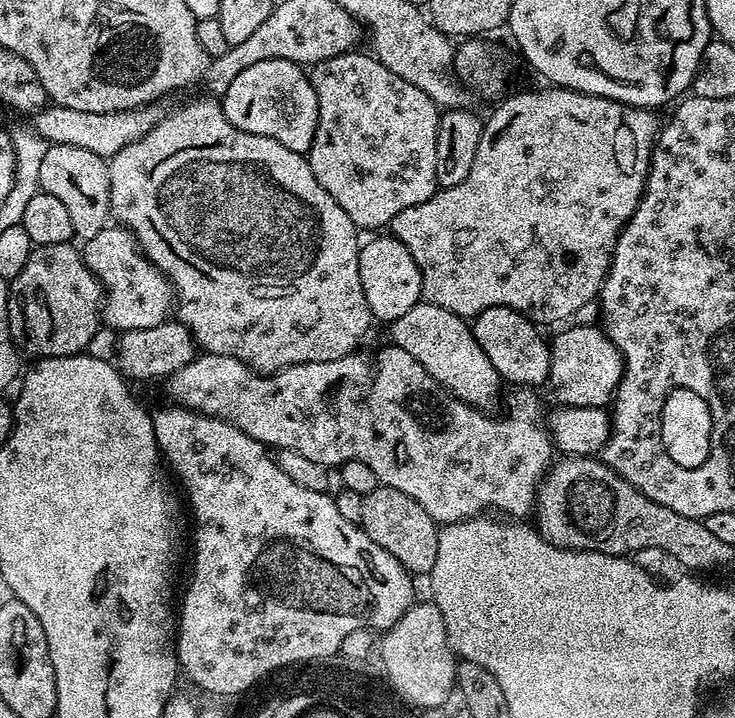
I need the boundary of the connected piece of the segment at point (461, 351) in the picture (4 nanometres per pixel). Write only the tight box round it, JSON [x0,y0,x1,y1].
[389,300,502,410]

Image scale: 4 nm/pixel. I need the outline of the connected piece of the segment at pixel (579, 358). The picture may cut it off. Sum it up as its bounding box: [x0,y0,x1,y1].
[547,323,624,408]

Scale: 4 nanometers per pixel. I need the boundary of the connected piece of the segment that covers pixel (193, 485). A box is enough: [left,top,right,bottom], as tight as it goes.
[151,406,414,698]

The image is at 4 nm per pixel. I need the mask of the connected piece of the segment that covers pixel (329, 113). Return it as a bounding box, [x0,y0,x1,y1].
[306,51,441,230]

